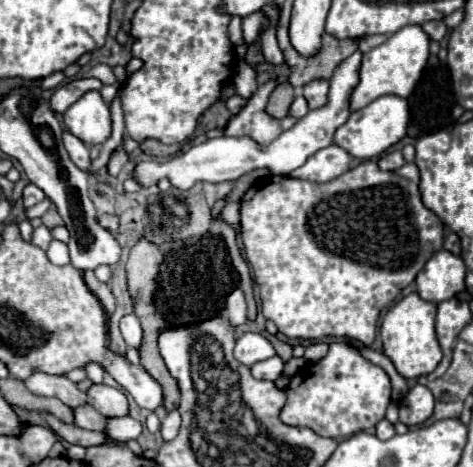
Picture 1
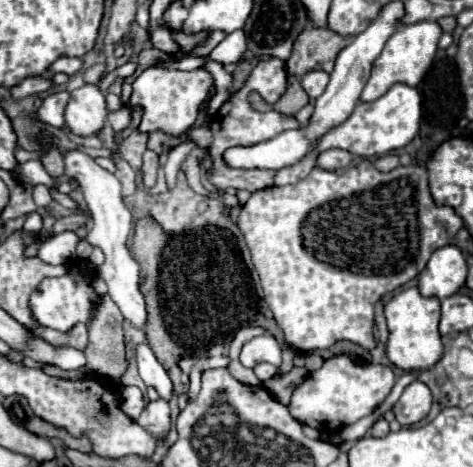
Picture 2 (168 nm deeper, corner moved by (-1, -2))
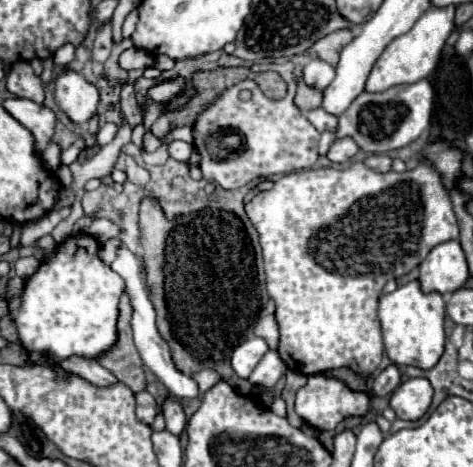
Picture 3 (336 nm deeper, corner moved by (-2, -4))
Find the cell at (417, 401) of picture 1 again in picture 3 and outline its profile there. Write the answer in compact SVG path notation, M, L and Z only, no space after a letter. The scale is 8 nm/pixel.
M411 378L391 394L391 408L401 420L419 420L431 406L433 388L425 378Z

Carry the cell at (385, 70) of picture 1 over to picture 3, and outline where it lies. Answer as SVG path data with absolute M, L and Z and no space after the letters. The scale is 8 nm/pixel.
M431 6L429 10L425 10L421 14L421 18L415 22L415 26L407 34L397 36L383 50L383 54L379 56L379 60L375 62L375 66L373 66L371 74L369 74L365 90L367 92L385 92L391 86L413 84L413 82L419 82L419 80L427 78L435 70L435 66L439 62L439 56L441 56L441 48L445 46L445 40L449 38L449 34L455 28L453 14L455 14L453 6L449 6L449 8Z

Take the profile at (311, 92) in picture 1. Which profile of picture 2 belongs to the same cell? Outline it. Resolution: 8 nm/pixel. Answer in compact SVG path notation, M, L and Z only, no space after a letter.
M314 70L314 72L306 72L306 76L302 76L302 88L306 90L306 94L314 100L318 98L324 88L328 84L328 74L322 70Z

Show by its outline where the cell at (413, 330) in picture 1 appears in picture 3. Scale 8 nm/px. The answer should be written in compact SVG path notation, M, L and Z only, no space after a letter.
M407 282L395 292L381 296L379 320L387 356L397 366L417 366L431 370L443 356L445 346L445 302L439 292L423 294L419 282Z

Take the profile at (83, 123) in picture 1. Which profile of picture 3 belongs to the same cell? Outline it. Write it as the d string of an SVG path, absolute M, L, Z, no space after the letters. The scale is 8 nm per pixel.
M63 72L55 80L55 100L75 124L83 124L97 114L101 96L99 90L81 74Z

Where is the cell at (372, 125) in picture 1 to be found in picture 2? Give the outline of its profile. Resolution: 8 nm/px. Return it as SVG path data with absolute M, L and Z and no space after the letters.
M394 84L378 100L358 102L358 106L350 114L350 118L346 122L330 128L330 132L322 134L314 142L314 148L298 164L278 170L276 178L274 178L274 184L284 186L284 184L294 184L294 182L306 178L310 174L310 170L316 166L318 154L328 150L328 148L344 148L344 150L348 150L348 152L352 152L356 156L362 156L362 158L384 156L384 154L388 154L392 150L400 150L406 144L410 144L412 138L418 134L420 118L422 118L422 96L420 96L418 88L408 86L408 84Z

